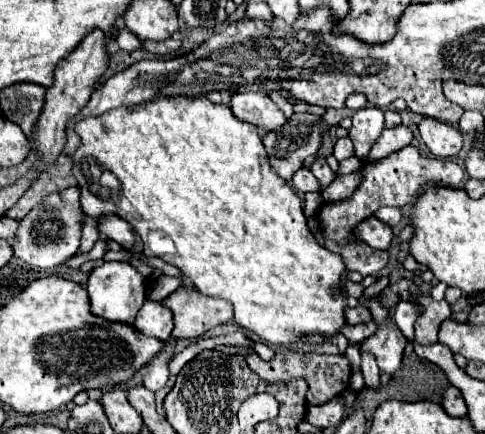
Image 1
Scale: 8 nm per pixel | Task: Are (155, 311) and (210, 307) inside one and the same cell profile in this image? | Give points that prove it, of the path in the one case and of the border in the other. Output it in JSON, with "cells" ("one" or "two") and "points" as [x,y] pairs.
{"cells":"two","points":[[163,301],[163,303],[166,306],[168,306],[168,308],[173,312],[174,327],[171,335],[172,338]]}

